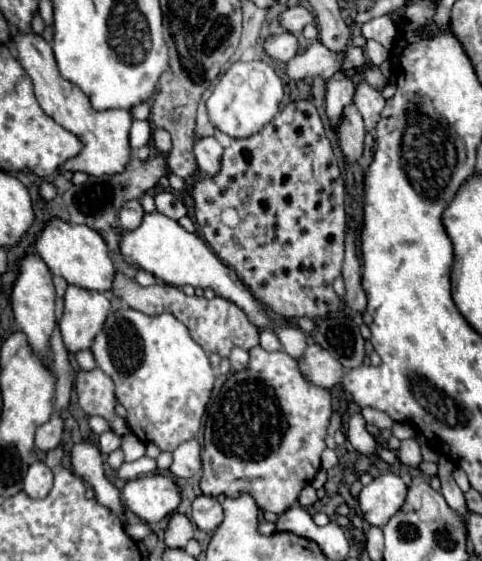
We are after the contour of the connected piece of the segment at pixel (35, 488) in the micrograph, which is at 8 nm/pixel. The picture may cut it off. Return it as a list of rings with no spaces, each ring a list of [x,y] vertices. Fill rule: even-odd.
[[[41,460],[33,462],[29,466],[29,470],[27,470],[25,480],[23,480],[23,490],[31,498],[45,498],[49,494],[51,486],[53,486],[53,472],[51,472],[51,468],[45,462],[41,462]]]

